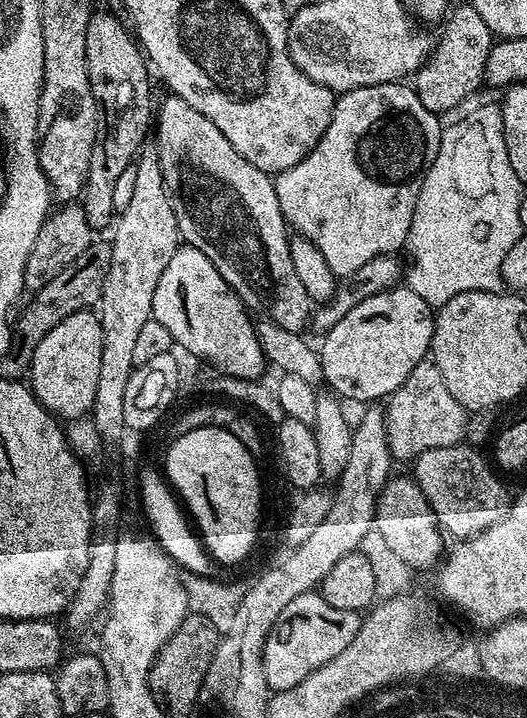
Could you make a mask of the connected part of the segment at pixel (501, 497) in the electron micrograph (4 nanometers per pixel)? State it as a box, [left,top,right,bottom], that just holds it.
[414,442,510,542]

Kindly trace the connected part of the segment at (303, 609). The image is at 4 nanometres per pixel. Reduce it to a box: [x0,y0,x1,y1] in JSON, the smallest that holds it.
[264,591,361,693]

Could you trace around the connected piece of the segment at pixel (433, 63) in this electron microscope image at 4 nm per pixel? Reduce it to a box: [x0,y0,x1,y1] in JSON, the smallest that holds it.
[414,6,494,114]

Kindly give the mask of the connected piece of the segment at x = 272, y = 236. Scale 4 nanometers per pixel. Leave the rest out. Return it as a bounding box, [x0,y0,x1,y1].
[154,94,314,332]

